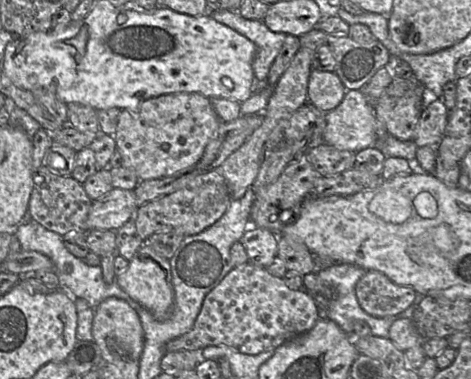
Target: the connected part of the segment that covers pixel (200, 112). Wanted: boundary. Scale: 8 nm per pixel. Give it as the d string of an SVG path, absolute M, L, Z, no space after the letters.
M200 93L163 94L145 100L138 110L121 110L114 140L123 159L124 167L134 171L139 182L171 177L177 173L195 168L204 150L216 134L221 121L210 99Z

